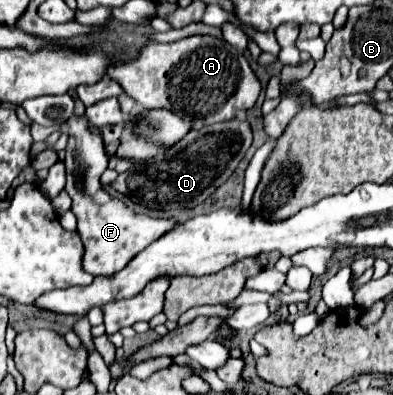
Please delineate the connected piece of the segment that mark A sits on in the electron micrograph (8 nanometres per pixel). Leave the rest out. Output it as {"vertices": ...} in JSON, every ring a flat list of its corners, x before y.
{"vertices":[[189,36,171,44,147,44,137,60,129,60,121,66,111,66,107,70,107,76,117,80,127,96,131,96,135,102,139,102,145,110,165,108,177,114,181,120,189,122,191,126,211,126,215,122,225,122,237,116,237,112,247,112,255,106,257,96,261,92,261,82,253,74,249,62,245,60,243,52,227,44,225,40,213,38,213,36]]}

